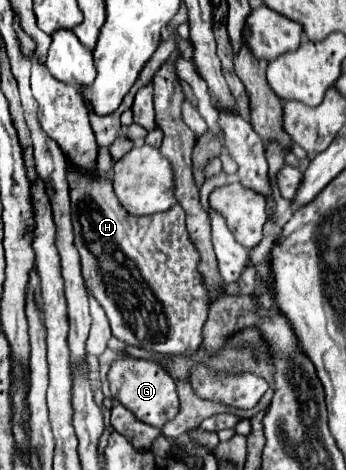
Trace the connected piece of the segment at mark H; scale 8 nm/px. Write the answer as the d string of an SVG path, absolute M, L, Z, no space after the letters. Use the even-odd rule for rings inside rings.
M68 166L68 182L82 276L86 288L104 308L112 334L150 352L194 356L202 344L202 326L214 298L200 276L200 252L188 236L180 204L160 214L138 217L122 208L110 178L92 180L78 176ZM156 218L158 222L154 222Z

